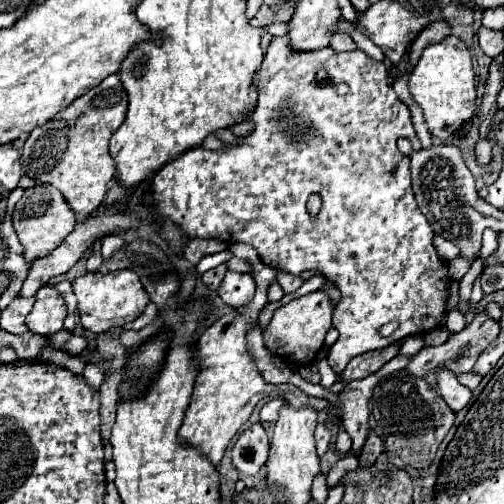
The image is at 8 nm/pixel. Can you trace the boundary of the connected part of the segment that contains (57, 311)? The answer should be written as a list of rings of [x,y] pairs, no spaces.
[[[43,286],[35,294],[35,306],[27,314],[25,324],[31,332],[41,336],[51,336],[63,330],[63,322],[67,316],[67,306],[63,296],[53,286]]]

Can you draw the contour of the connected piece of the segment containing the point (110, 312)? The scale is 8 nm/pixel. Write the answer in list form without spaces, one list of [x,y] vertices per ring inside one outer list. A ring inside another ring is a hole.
[[[119,270],[111,274],[89,272],[73,280],[73,294],[77,296],[77,302],[79,302],[77,310],[79,310],[81,326],[93,334],[101,334],[115,326],[133,322],[137,316],[143,314],[145,306],[149,304],[147,294],[143,292],[143,286],[139,284],[139,278],[131,270]]]

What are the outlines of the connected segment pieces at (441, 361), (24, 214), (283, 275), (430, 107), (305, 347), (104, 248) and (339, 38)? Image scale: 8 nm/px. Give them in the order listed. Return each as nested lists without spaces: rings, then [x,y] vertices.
[[[485,312],[477,314],[473,318],[471,324],[465,326],[465,330],[461,330],[459,334],[453,334],[445,344],[441,346],[435,346],[435,348],[423,348],[419,354],[415,354],[407,366],[407,370],[413,374],[413,376],[425,376],[427,372],[435,370],[435,368],[447,368],[451,370],[453,374],[463,374],[463,372],[471,372],[473,364],[477,362],[479,354],[495,340],[495,336],[499,334],[499,322],[491,320]]]
[[[37,184],[33,188],[27,188],[13,210],[13,228],[19,236],[19,242],[25,248],[27,262],[33,262],[35,258],[41,258],[49,254],[53,248],[57,248],[67,238],[67,234],[73,232],[75,224],[77,224],[75,212],[67,204],[65,196],[49,184]]]
[[[277,272],[277,282],[289,294],[289,292],[295,292],[303,284],[303,278],[301,276],[291,276],[287,272]]]
[[[449,36],[439,44],[427,46],[411,74],[409,90],[415,102],[423,108],[429,132],[439,140],[447,140],[449,136],[453,136],[465,122],[471,120],[477,110],[475,72],[467,44],[457,36]]]
[[[317,290],[317,292],[311,292],[297,300],[291,300],[289,304],[281,306],[275,312],[269,328],[263,332],[265,346],[295,366],[309,364],[315,358],[315,354],[319,352],[319,348],[323,346],[325,334],[331,328],[333,308],[335,308],[335,304],[323,290]]]
[[[117,234],[105,236],[105,238],[103,238],[103,244],[101,244],[101,254],[103,254],[103,258],[111,258],[111,254],[113,254],[115,250],[119,250],[123,244],[125,244],[123,238],[117,236]]]
[[[336,33],[331,37],[329,44],[336,52],[345,52],[349,50],[354,50],[356,47],[355,42],[353,42],[350,36],[345,34]]]

